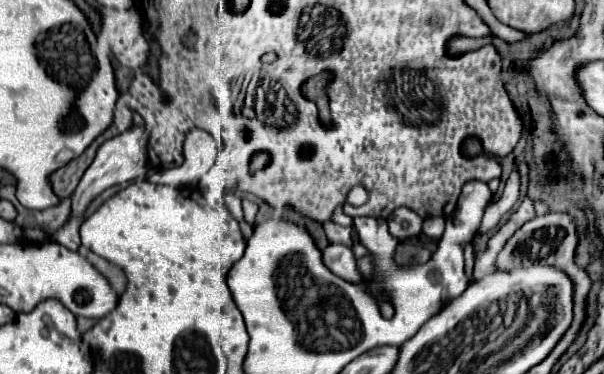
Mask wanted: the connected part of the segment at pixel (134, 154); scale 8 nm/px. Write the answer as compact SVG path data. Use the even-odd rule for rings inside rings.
M140 117L134 119L134 127L114 139L108 139L100 145L100 149L96 151L96 159L94 163L88 167L88 171L84 173L80 185L76 187L76 191L72 193L72 213L68 217L68 221L58 229L54 231L48 241L54 241L54 243L62 243L62 247L68 247L70 251L78 251L80 247L80 225L84 221L84 213L88 209L88 205L108 187L114 187L114 185L120 185L120 183L128 183L128 181L134 181L136 177L142 177L146 175L148 171L148 155L146 155L146 145L144 141L146 135L144 135L144 123Z

